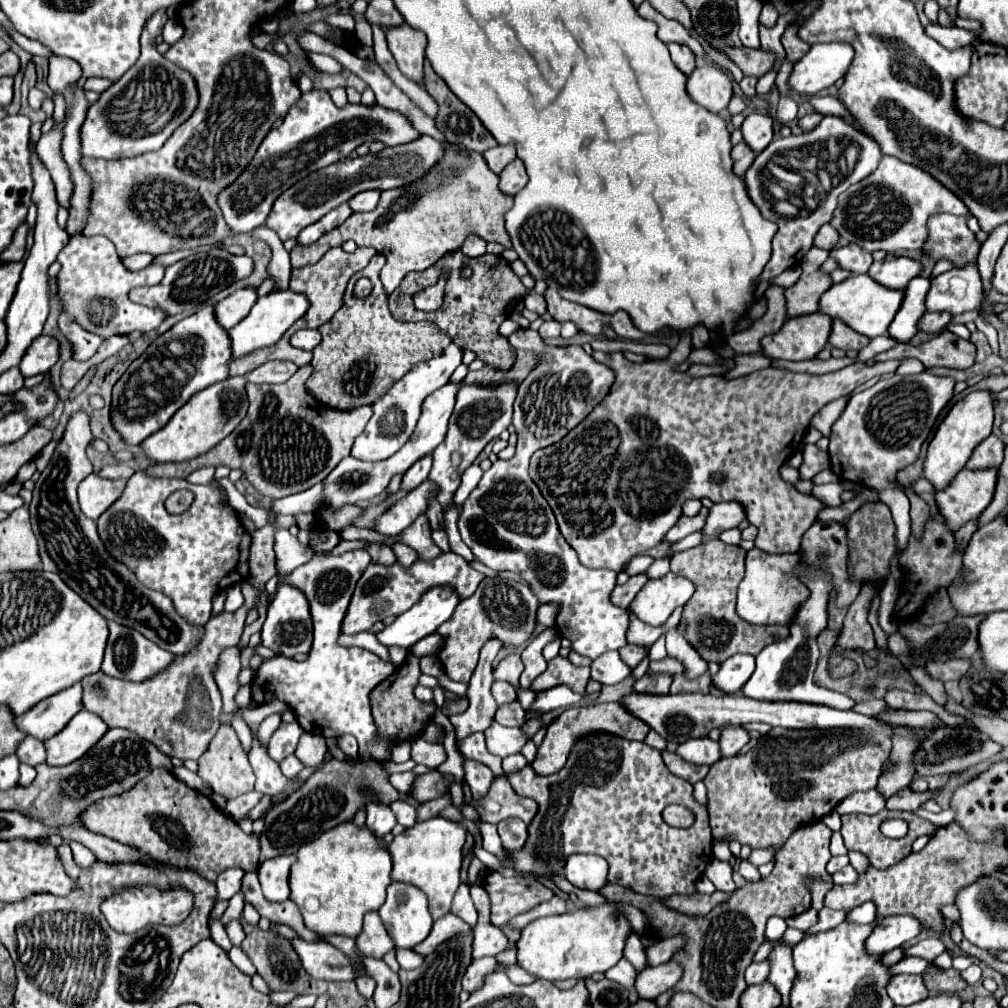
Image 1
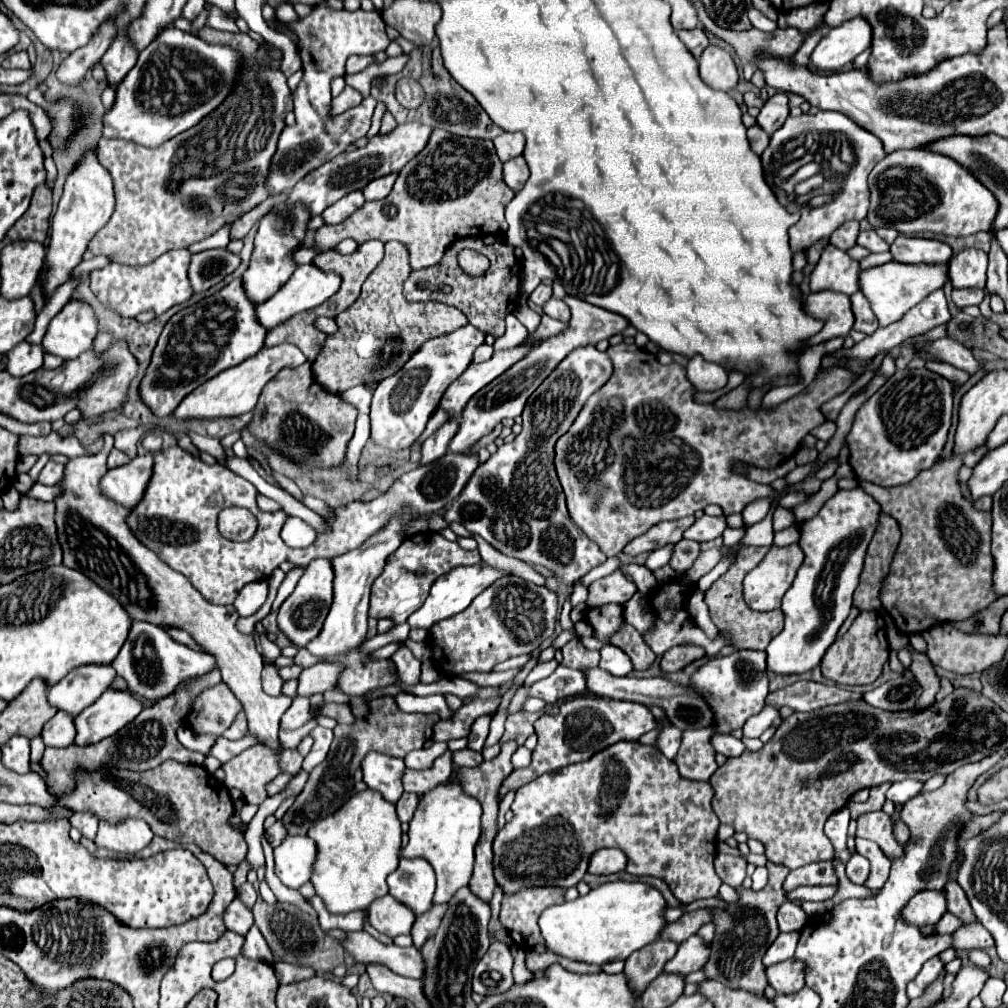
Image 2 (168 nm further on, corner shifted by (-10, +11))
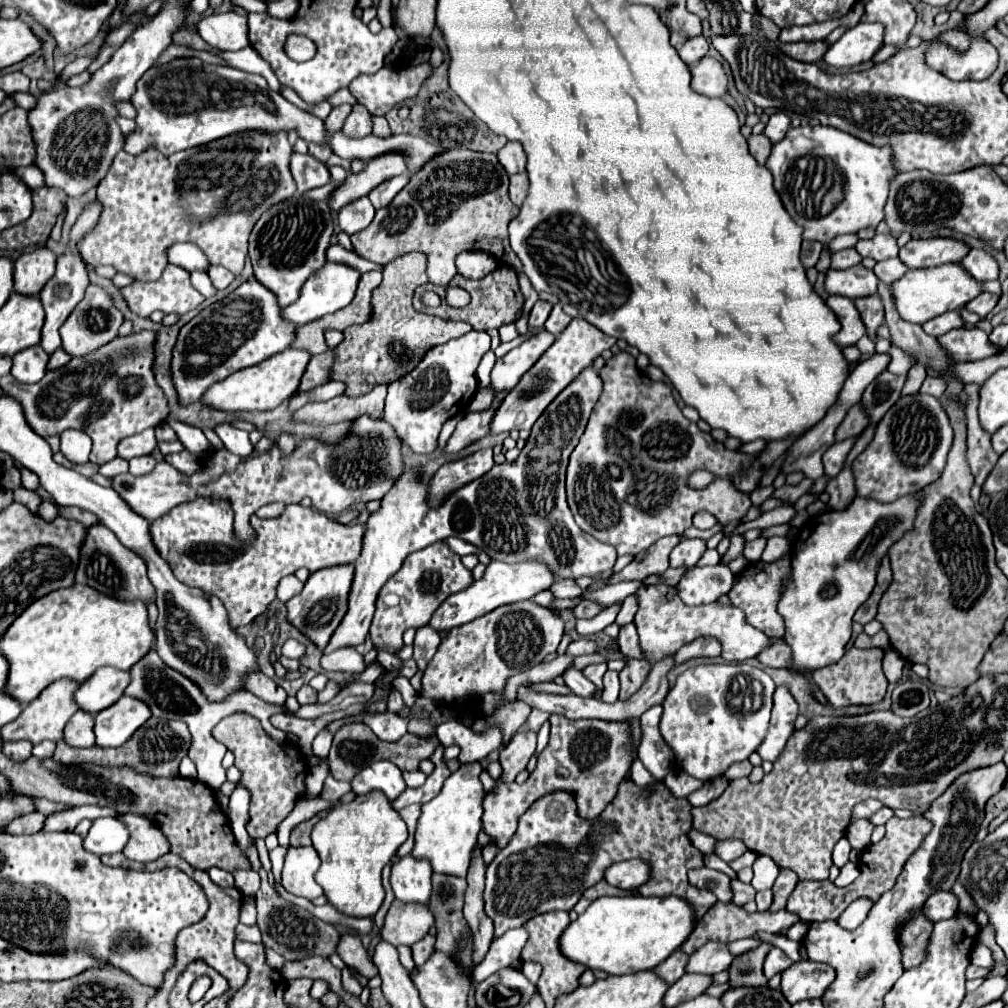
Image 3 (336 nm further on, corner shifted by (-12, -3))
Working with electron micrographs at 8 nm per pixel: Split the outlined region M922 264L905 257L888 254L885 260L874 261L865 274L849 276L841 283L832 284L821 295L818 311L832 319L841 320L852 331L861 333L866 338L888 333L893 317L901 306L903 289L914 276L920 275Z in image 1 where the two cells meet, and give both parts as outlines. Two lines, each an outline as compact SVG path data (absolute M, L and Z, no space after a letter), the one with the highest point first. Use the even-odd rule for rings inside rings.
M888 254L885 260L872 262L866 273L885 288L903 290L914 276L920 275L921 270L922 264L915 260Z
M867 273L858 274L849 276L841 283L832 284L821 295L818 311L832 319L841 320L852 331L873 339L888 333L891 321L901 306L902 297L904 297L903 290L885 288L872 280Z

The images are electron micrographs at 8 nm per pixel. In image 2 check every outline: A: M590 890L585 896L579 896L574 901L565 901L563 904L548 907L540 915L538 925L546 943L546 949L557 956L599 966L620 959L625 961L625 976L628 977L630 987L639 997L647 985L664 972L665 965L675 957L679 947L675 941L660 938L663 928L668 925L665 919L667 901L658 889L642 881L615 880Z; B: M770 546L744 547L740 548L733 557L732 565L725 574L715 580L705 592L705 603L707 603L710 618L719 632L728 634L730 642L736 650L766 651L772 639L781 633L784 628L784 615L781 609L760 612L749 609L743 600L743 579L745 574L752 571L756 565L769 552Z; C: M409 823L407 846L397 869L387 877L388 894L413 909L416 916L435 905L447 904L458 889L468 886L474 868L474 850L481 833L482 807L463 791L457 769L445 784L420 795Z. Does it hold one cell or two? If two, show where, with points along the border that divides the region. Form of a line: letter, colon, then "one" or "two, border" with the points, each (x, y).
A: two, border (659, 938), (635, 950), (625, 961)
B: one
C: two, border (401, 856), (409, 858), (420, 856), (434, 870), (435, 890), (432, 895), (432, 905)

